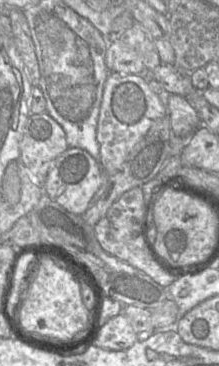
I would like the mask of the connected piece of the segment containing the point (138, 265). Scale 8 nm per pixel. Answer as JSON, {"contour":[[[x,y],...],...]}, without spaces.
{"contour":[[[141,187],[125,192],[94,226],[94,233],[102,249],[111,256],[143,272],[163,288],[169,287],[183,273],[172,273],[161,266],[149,253],[141,234],[144,195]]]}

